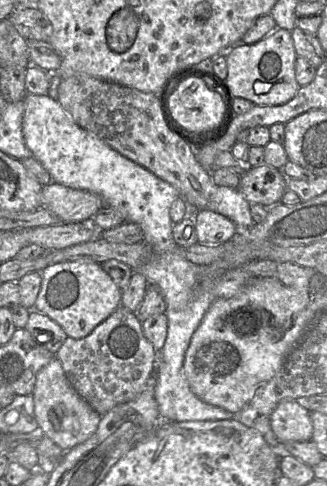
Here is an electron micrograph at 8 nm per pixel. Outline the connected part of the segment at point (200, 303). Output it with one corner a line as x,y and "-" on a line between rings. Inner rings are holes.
27,93
24,101
23,136
26,146
51,176
51,181
64,186
86,190
99,195
105,206
118,211
125,222
138,224
144,234
144,240
151,248
151,257
138,270
146,278
148,285
158,288
166,304
167,334
164,346
155,351
156,387
155,399
159,407
161,421
218,421
228,420
234,414
222,408
210,405
198,398
190,389
184,373
184,359
191,337
200,325
211,304
218,298
229,299
236,296
253,278
242,267
224,272
210,289
198,292
199,265
188,261
182,255
182,247
173,239
169,210
174,200
180,197
179,191
168,182
160,179
146,168
124,157
107,145
94,133
87,131
75,123
65,112
57,100
48,95

